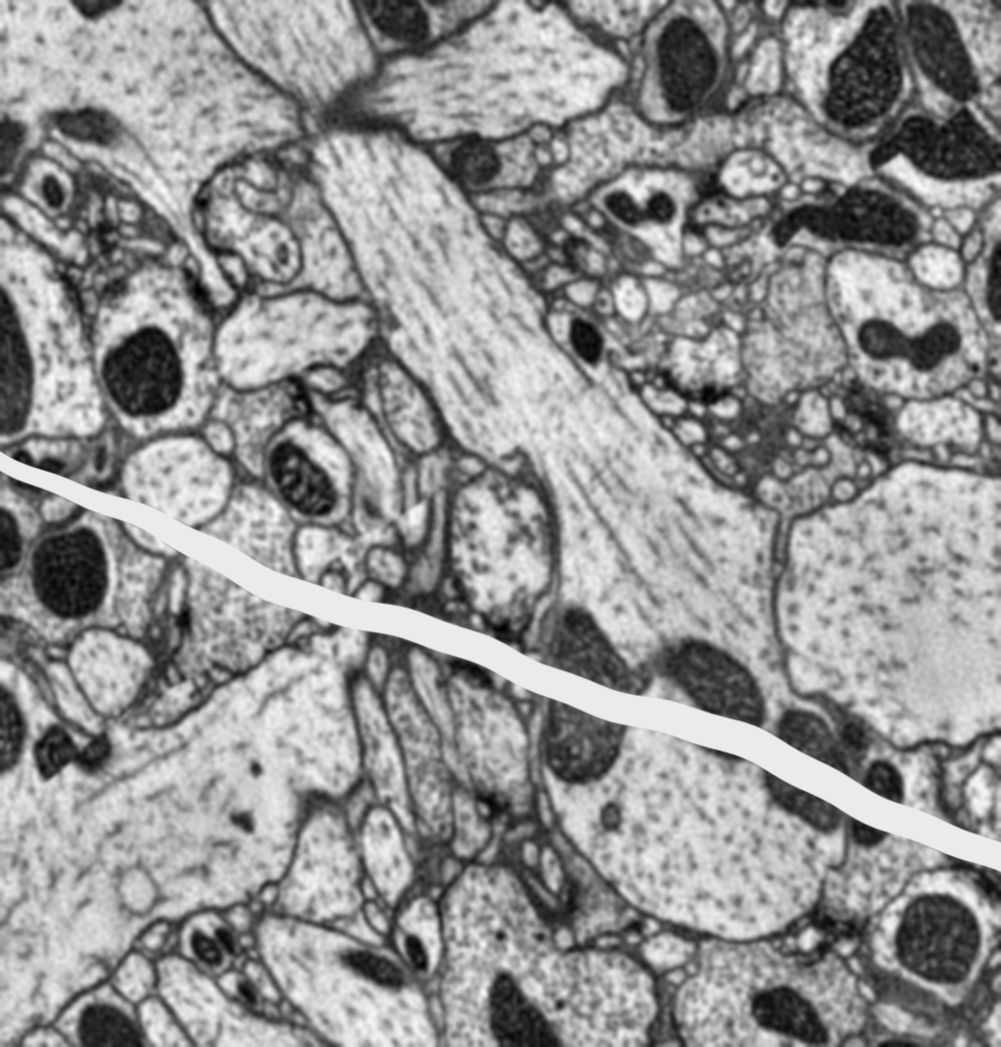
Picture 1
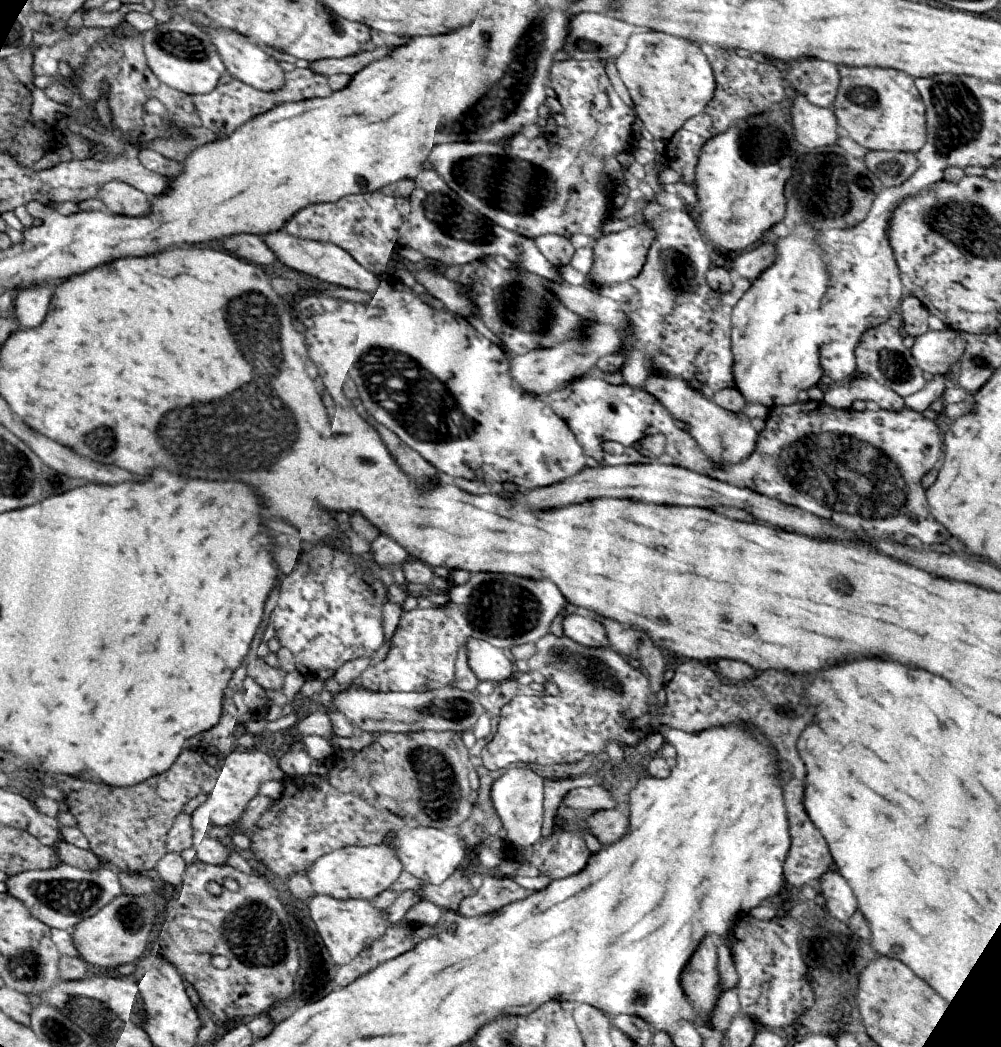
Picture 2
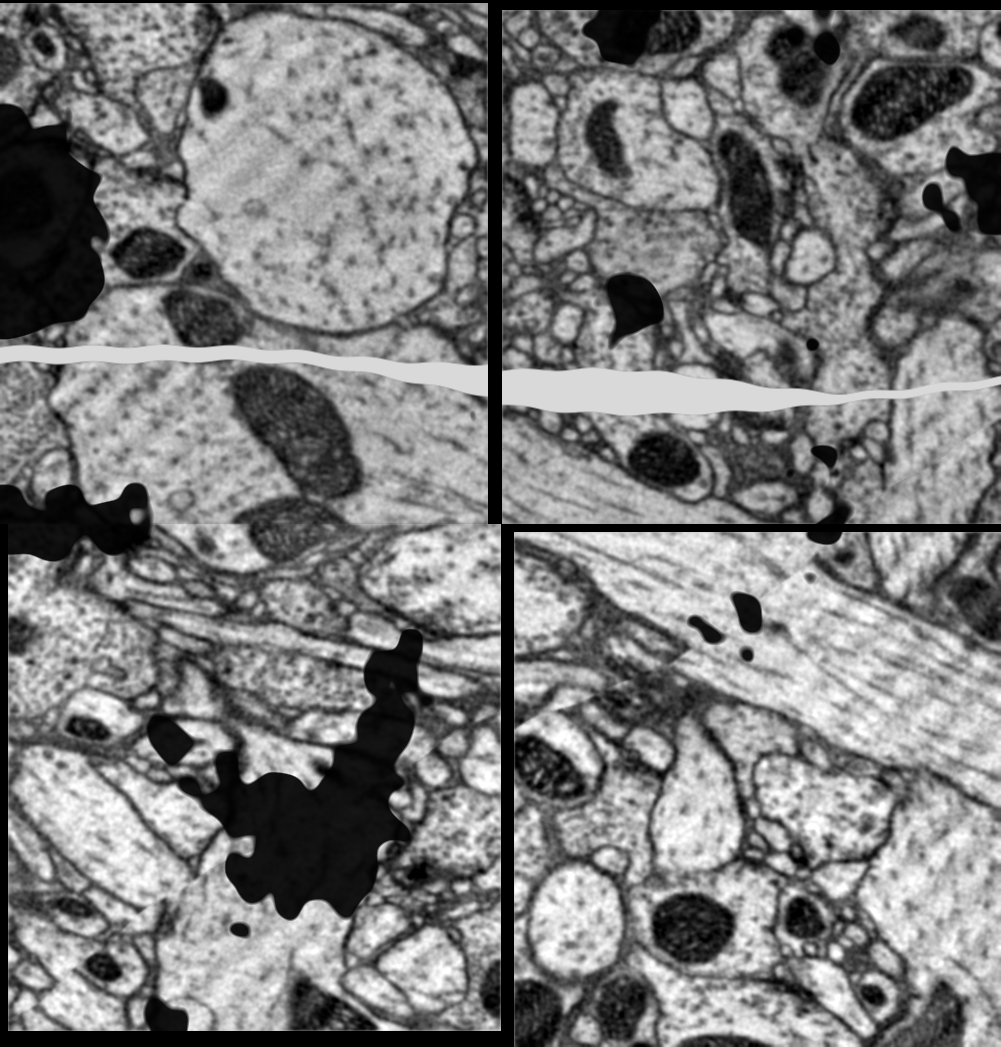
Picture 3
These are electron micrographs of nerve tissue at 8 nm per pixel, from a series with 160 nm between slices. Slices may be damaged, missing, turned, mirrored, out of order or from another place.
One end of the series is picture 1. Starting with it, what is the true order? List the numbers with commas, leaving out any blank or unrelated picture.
1, 3, 2

